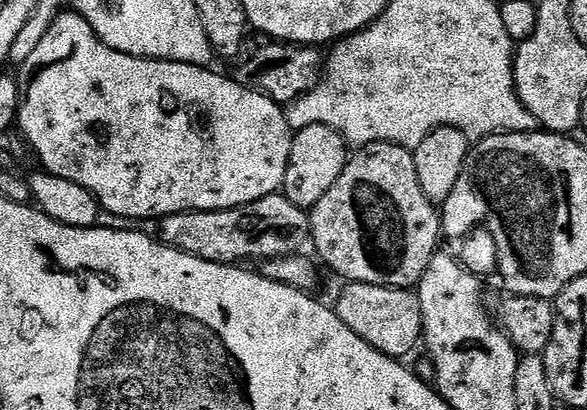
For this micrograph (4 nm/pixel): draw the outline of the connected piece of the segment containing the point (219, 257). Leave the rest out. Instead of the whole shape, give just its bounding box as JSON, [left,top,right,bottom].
[159,194,310,264]

